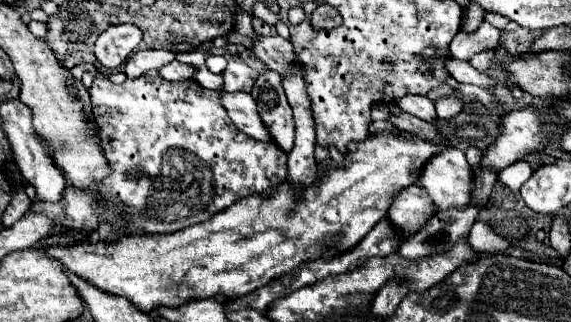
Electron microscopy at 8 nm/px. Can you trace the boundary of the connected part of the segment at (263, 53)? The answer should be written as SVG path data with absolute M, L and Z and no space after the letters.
M230 33L227 36L228 43L243 44L247 49L253 49L253 53L269 67L275 69L281 77L285 73L289 73L293 69L293 45L289 39L283 37L259 37L251 39L251 37L243 37L238 33Z

